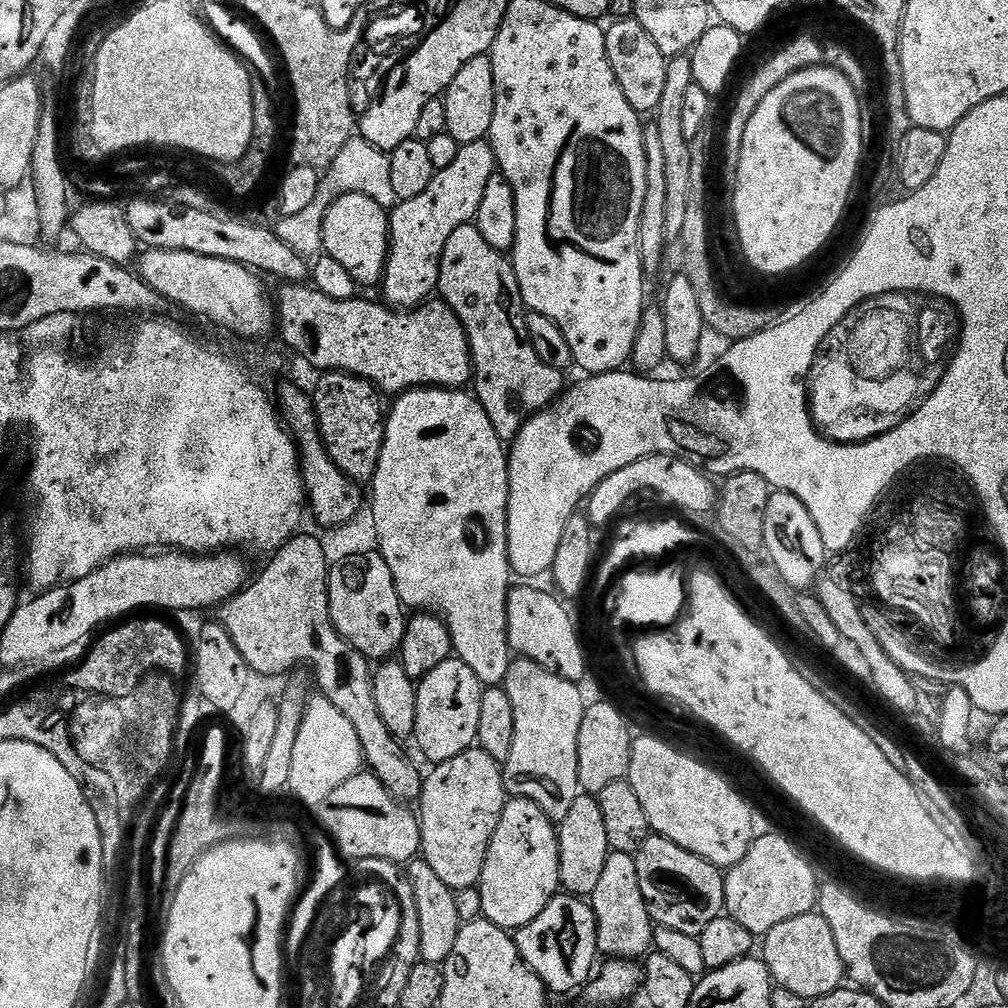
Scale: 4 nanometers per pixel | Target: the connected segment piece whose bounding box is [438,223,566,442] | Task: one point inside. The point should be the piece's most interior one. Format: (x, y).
(512, 384)

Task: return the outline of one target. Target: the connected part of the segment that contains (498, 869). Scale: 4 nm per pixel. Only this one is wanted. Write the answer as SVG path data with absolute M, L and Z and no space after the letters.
M512 798L505 803L502 818L498 818L498 830L494 830L494 838L490 842L490 850L486 854L486 866L482 866L482 878L478 885L482 894L483 919L494 922L499 928L515 930L526 926L526 922L534 922L542 910L561 891L558 874L558 838L557 825L534 802Z

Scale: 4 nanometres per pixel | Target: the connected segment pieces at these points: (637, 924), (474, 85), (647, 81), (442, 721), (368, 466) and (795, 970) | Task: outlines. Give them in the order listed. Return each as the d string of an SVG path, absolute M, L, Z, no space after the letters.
M609 851L606 866L602 866L602 879L598 881L590 903L596 915L596 950L601 957L634 961L647 957L653 947L654 925L646 898L642 898L638 886L638 866L633 853Z
M491 55L479 56L466 62L466 66L458 70L454 82L450 82L442 99L446 106L446 130L426 141L430 158L437 170L450 166L450 162L458 158L461 144L478 142L487 137L494 122L494 70Z
M635 18L617 19L610 24L604 33L606 58L610 62L610 70L614 70L614 78L618 78L622 94L626 94L626 102L630 102L630 106L634 106L638 113L655 113L658 102L662 102L669 57L658 50L654 38L646 34L645 28Z
M450 658L442 666L434 666L430 674L418 681L418 718L414 743L433 765L446 762L476 744L478 734L478 709L482 707L485 685L480 683L478 674L466 666L466 662Z
M325 371L319 376L312 397L325 448L349 478L359 484L369 483L376 473L385 440L386 410L382 408L381 393L375 384L348 372Z
M819 911L790 918L790 922L778 922L774 930L762 937L762 948L763 944L762 959L770 970L773 985L790 990L790 994L798 994L798 998L811 1002L836 991L845 983L842 954L838 954L830 922L826 922Z

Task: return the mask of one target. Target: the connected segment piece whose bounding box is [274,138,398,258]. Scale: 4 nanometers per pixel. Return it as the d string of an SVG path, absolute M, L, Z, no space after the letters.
M353 138L342 146L338 158L330 162L330 166L321 175L318 194L314 194L314 202L302 210L302 214L290 214L289 216L280 216L277 224L274 224L274 230L286 242L305 258L312 258L323 249L322 242L322 222L326 218L326 210L340 196L346 192L364 192L366 198L374 198L378 206L389 210L396 207L398 201L394 194L394 182L390 178L390 155L389 153L378 150L370 146L370 142L359 138Z

